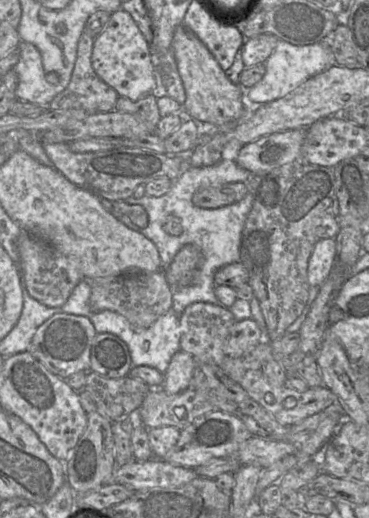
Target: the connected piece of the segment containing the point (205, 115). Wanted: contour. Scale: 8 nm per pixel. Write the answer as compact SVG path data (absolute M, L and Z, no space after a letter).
M183 24L176 27L171 48L181 77L186 99L183 111L200 121L217 126L234 125L247 115L242 103L242 87L232 83L214 56L198 37Z

